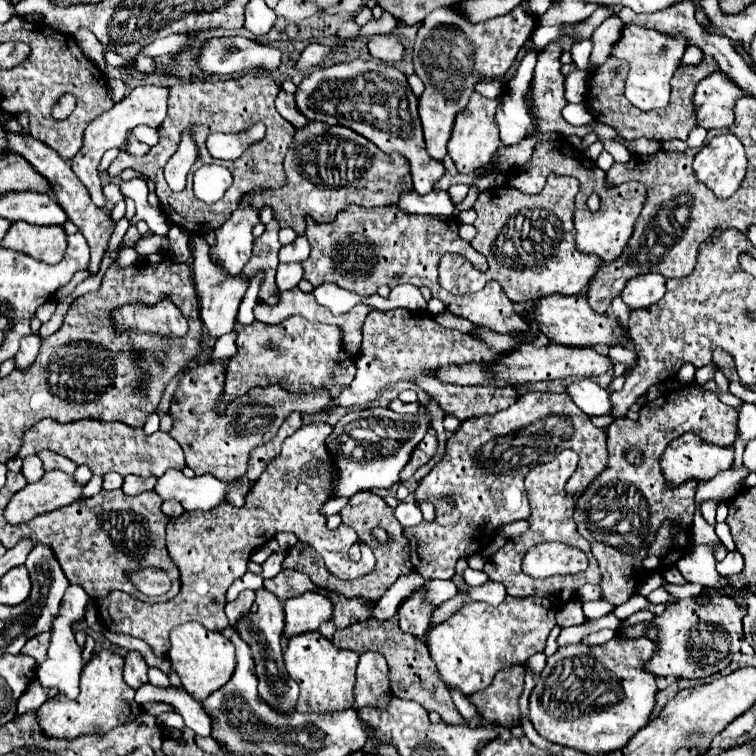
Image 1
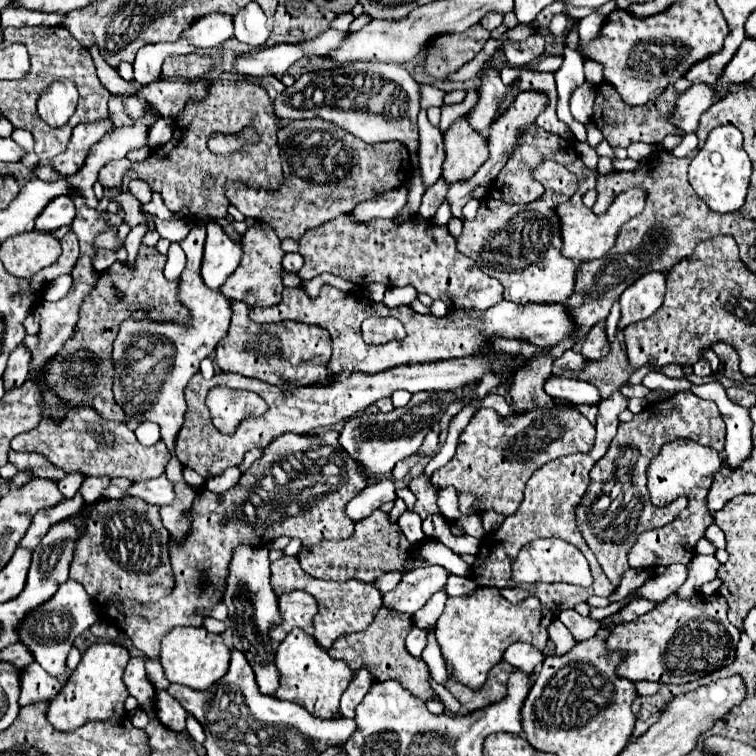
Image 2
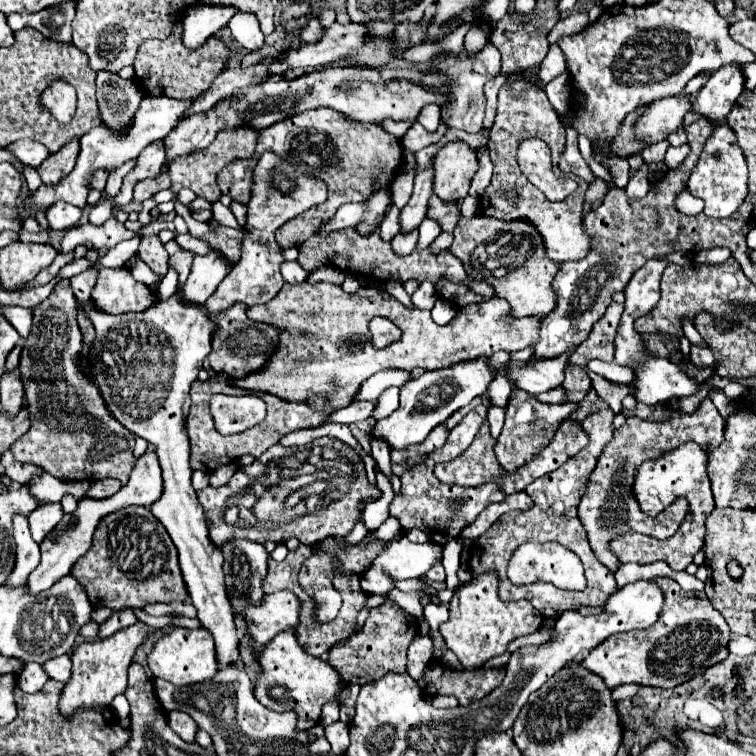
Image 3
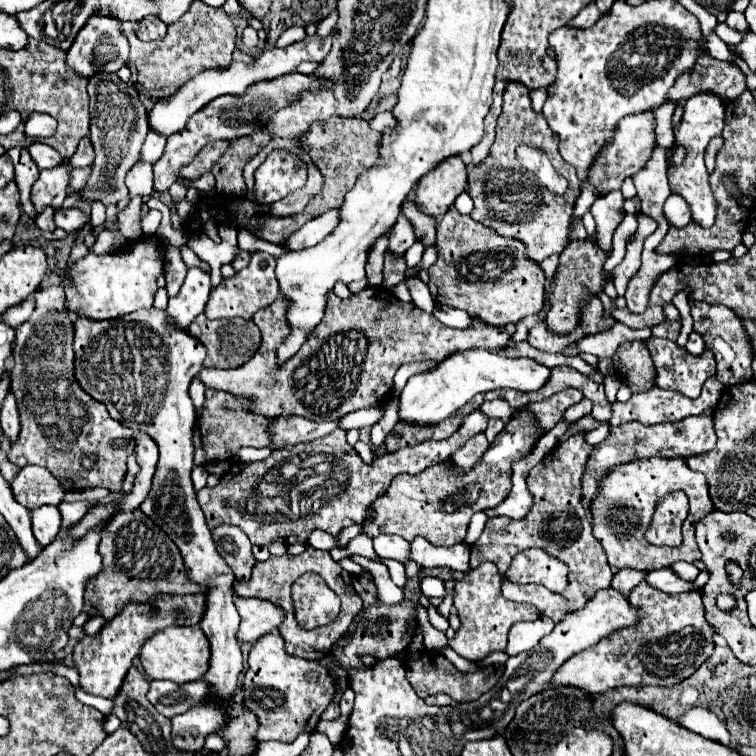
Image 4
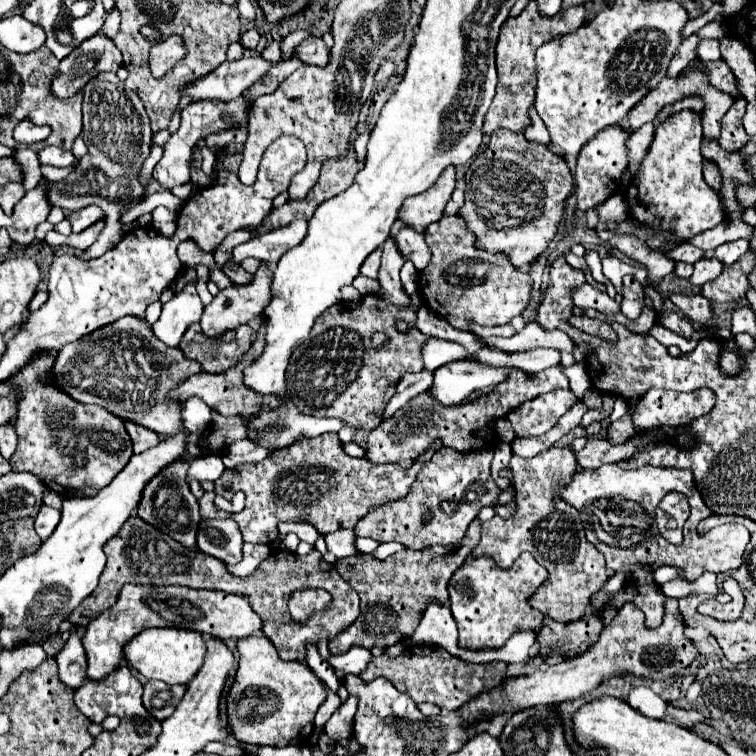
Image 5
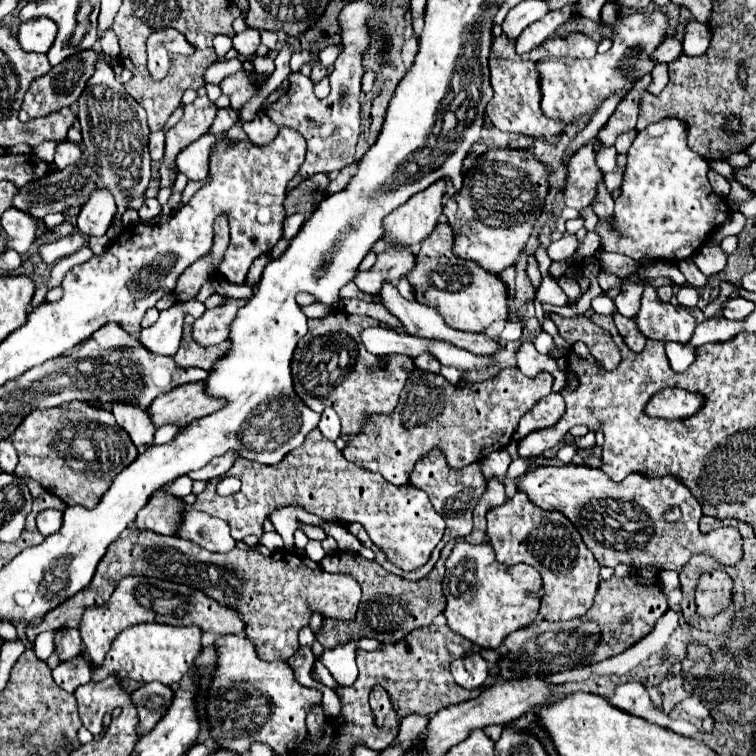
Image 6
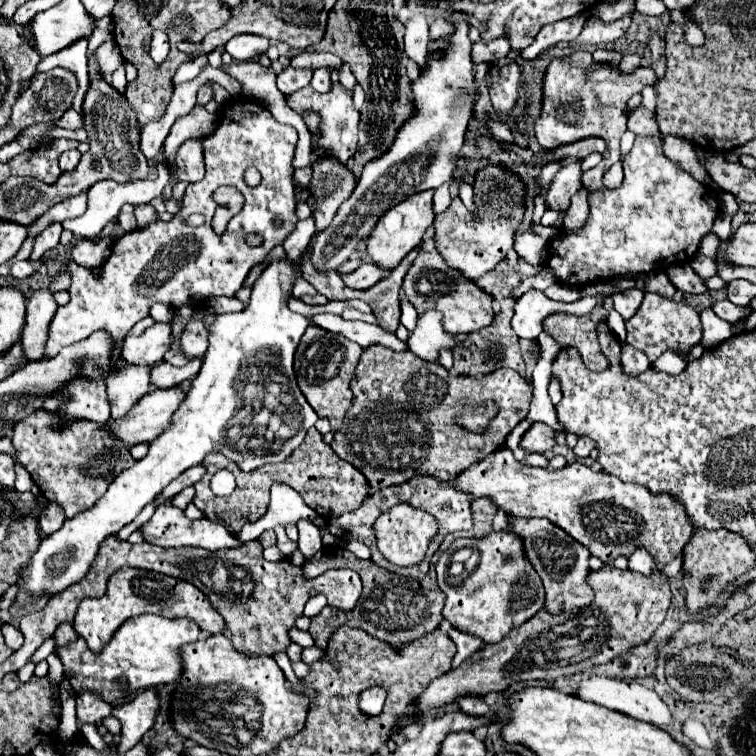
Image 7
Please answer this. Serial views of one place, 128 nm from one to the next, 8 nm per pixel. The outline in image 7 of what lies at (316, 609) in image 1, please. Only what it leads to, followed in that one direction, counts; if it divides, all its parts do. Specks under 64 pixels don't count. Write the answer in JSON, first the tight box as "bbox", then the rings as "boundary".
{"bbox":[72,568,226,654],"boundary":[[[122,568],[120,572],[114,572],[114,576],[108,580],[106,596],[82,600],[72,626],[78,632],[78,636],[86,640],[88,648],[98,654],[128,618],[140,614],[156,614],[164,618],[190,618],[200,626],[200,630],[208,634],[218,634],[226,630],[224,618],[212,608],[210,600],[196,586],[184,580],[176,580],[158,572],[144,572],[138,568]]]}

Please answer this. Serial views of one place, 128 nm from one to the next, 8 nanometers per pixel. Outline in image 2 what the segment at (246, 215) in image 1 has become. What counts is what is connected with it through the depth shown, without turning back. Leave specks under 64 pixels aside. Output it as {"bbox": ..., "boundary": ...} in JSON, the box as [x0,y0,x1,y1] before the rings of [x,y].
{"bbox":[202,222,242,288],"boundary":[[[216,222],[206,224],[206,228],[208,238],[204,246],[202,278],[204,282],[208,282],[208,286],[220,288],[242,262],[242,242],[232,240]]]}

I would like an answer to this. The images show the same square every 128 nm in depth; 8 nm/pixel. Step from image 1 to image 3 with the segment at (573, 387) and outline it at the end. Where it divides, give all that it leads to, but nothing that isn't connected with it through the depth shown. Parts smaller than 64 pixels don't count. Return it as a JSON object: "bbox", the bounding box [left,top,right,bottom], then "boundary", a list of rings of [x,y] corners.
{"bbox":[510,356,570,394],"boundary":[[[558,356],[556,360],[536,360],[526,362],[522,366],[516,366],[510,362],[510,380],[514,386],[530,392],[530,394],[542,394],[548,390],[554,390],[562,386],[564,382],[564,366],[570,356]]]}

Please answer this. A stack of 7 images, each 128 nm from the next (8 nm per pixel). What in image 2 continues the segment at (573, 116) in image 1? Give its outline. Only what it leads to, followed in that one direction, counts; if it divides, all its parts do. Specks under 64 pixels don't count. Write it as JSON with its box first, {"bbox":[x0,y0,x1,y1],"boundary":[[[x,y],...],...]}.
{"bbox":[570,82,596,124],"boundary":[[[584,82],[582,88],[578,88],[572,98],[570,98],[570,110],[572,116],[582,122],[588,124],[592,120],[592,104],[594,104],[594,96],[596,96],[596,86],[592,86],[590,82]]]}

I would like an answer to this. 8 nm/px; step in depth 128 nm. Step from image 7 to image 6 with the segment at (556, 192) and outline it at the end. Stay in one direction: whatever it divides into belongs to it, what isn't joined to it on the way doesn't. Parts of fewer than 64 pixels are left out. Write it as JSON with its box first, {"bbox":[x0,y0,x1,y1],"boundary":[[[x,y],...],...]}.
{"bbox":[564,140,604,210],"boundary":[[[596,140],[584,144],[568,162],[568,180],[564,190],[566,206],[582,210],[590,206],[596,198],[598,182],[604,178],[604,172],[596,164],[596,154],[602,148]]]}

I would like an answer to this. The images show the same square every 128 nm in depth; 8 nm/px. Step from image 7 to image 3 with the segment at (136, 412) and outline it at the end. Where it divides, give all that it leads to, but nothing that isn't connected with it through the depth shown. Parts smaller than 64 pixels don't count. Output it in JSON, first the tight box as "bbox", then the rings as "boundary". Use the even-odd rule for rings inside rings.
{"bbox":[234,284,542,408],"boundary":[[[284,284],[282,290],[274,296],[272,302],[262,306],[250,306],[246,310],[248,318],[254,322],[266,322],[276,326],[280,334],[280,348],[276,356],[262,368],[262,372],[252,374],[242,380],[234,380],[236,386],[248,388],[248,390],[262,390],[276,394],[284,400],[292,402],[306,402],[312,404],[312,408],[342,408],[348,406],[348,400],[352,400],[352,392],[360,388],[360,382],[372,376],[378,370],[384,368],[404,368],[404,370],[438,370],[438,368],[450,368],[460,362],[478,360],[482,356],[492,356],[494,352],[514,352],[528,346],[534,346],[540,342],[540,324],[542,318],[528,316],[528,318],[516,318],[510,312],[510,304],[502,298],[492,298],[480,304],[468,304],[458,310],[454,320],[446,326],[438,326],[430,318],[430,310],[408,310],[404,308],[396,298],[392,298],[382,288],[370,288],[362,286],[354,294],[346,294],[340,286],[334,284]],[[374,316],[386,316],[398,324],[402,330],[402,338],[382,350],[372,348],[370,336],[368,336],[368,322]]]}

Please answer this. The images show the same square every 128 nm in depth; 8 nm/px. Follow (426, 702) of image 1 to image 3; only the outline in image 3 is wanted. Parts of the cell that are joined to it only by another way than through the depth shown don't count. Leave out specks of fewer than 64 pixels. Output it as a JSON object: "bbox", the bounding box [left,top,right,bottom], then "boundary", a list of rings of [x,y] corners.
{"bbox":[328,602,418,684],"boundary":[[[384,602],[378,608],[372,608],[362,630],[340,644],[334,644],[328,652],[328,664],[332,664],[346,684],[370,684],[380,680],[388,672],[404,674],[406,672],[406,650],[410,640],[418,634],[418,620],[402,610],[394,602]]]}

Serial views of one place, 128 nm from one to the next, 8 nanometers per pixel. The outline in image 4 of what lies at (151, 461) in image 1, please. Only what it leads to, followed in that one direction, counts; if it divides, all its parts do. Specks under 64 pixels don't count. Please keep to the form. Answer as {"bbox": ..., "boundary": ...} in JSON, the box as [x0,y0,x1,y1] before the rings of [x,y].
{"bbox":[8,286,132,492],"boundary":[[[62,286],[44,288],[34,296],[36,296],[36,308],[32,316],[22,326],[16,328],[16,342],[14,342],[16,364],[10,370],[10,378],[12,378],[10,392],[16,394],[22,428],[18,440],[12,444],[8,452],[8,460],[18,464],[20,468],[28,464],[44,466],[68,490],[104,486],[112,492],[120,492],[128,470],[126,458],[132,452],[132,430],[124,426],[118,428],[118,422],[112,420],[108,410],[90,394],[86,394],[74,376],[74,348],[72,348],[74,324],[68,318],[64,288]]]}

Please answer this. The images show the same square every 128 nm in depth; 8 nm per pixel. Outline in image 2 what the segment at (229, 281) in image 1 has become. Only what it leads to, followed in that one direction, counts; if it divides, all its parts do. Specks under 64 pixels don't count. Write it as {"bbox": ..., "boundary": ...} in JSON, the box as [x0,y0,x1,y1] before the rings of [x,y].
{"bbox":[114,224,232,454],"boundary":[[[195,224],[184,242],[180,242],[188,258],[186,268],[180,276],[180,300],[184,300],[184,304],[192,312],[192,328],[184,328],[180,324],[148,324],[148,320],[124,320],[114,340],[114,356],[118,368],[114,380],[116,402],[120,406],[134,406],[134,412],[138,412],[142,420],[160,424],[160,438],[168,444],[172,454],[174,440],[178,430],[182,428],[186,412],[184,388],[192,374],[200,370],[200,362],[210,356],[224,334],[228,334],[232,316],[232,300],[226,298],[220,288],[208,288],[200,276],[205,239],[206,224]]]}

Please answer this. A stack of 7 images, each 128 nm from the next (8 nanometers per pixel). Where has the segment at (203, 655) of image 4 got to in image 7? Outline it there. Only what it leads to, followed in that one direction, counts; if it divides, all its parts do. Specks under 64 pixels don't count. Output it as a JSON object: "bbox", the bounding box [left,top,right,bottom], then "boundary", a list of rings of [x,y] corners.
{"bbox":[58,614,200,704],"boundary":[[[144,614],[126,620],[100,654],[94,654],[84,644],[84,638],[78,638],[78,642],[58,648],[58,654],[62,658],[64,672],[72,676],[72,686],[76,694],[84,690],[100,692],[104,700],[114,704],[116,698],[134,694],[136,690],[170,684],[178,680],[182,674],[180,648],[184,644],[196,642],[198,634],[200,634],[198,624],[194,624],[188,618],[170,620],[164,616]]]}

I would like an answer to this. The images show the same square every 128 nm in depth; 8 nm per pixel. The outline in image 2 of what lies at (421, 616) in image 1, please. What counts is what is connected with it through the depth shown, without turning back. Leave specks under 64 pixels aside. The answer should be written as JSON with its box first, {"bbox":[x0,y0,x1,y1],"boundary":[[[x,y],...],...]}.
{"bbox":[406,624,426,658],"boundary":[[[412,624],[410,632],[408,632],[408,636],[406,636],[406,648],[408,648],[408,652],[410,652],[412,656],[420,658],[424,646],[426,646],[426,632],[424,632],[422,628],[418,628],[416,624]]]}

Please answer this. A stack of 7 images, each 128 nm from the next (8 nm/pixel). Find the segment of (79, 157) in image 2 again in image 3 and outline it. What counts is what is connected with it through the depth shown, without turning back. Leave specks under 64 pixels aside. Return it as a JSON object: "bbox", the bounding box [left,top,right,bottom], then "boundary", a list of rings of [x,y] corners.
{"bbox":[38,138,80,184],"boundary":[[[80,138],[70,140],[68,144],[64,144],[64,148],[60,148],[56,154],[50,154],[42,166],[38,168],[38,174],[42,178],[44,184],[56,184],[56,180],[60,180],[62,176],[66,176],[68,172],[72,172],[74,164],[76,164],[76,156],[80,152]]]}

